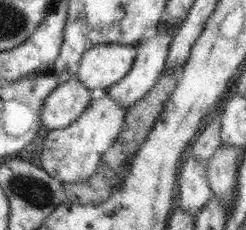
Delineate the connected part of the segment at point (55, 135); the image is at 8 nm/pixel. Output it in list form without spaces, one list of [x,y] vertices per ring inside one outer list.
[[[95,94],[94,99],[69,127],[51,130],[46,135],[40,157],[44,171],[63,184],[88,181],[96,173],[102,155],[116,143],[123,131],[126,111],[127,108],[116,102],[110,94]]]

